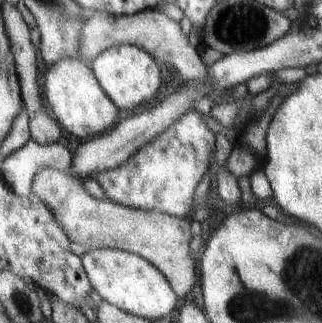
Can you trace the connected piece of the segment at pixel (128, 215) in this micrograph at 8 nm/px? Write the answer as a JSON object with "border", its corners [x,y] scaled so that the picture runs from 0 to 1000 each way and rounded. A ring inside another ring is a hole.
{"border":[[[134,520],[115,533],[102,594],[143,622],[230,749],[273,774],[385,771],[444,793],[503,833],[559,920],[590,926],[615,879],[615,811],[593,765],[602,731],[593,681],[494,650],[394,641],[348,616],[292,613],[261,582],[264,560],[227,533]]]}

